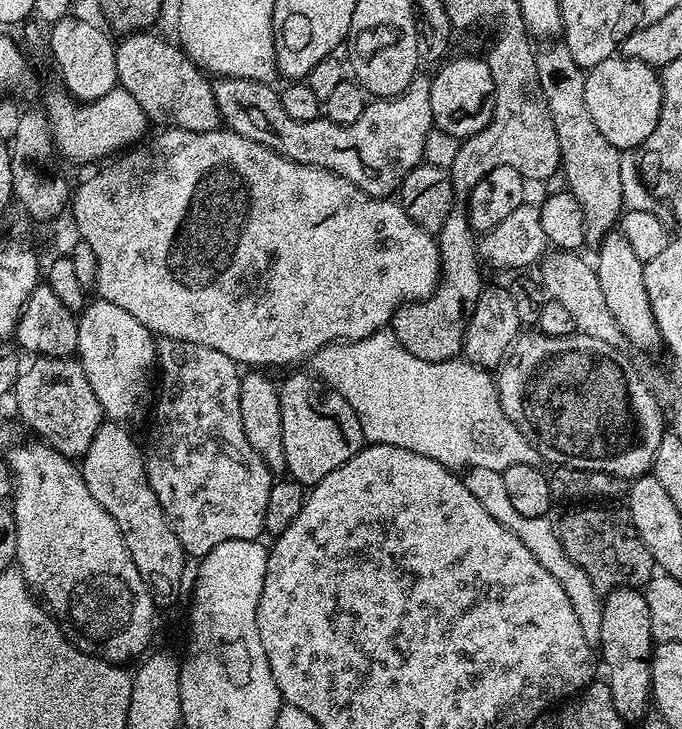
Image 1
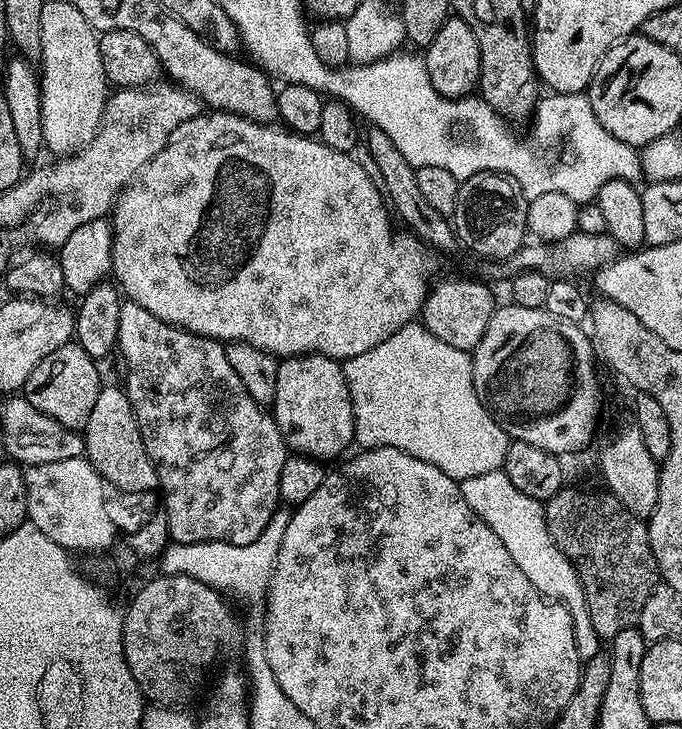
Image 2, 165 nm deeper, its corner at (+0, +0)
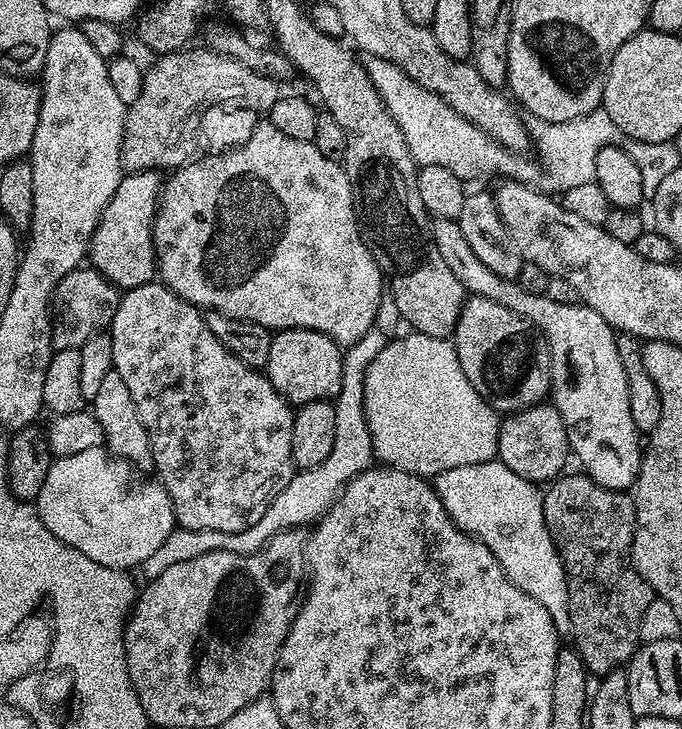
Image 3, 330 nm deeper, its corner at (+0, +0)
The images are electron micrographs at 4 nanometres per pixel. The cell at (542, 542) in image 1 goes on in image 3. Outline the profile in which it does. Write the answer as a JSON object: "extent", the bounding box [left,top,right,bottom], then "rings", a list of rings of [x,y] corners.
{"extent":[434,458,574,641],"rings":[[[493,458],[474,466],[454,466],[454,470],[442,470],[442,474],[434,478],[434,487],[442,506],[446,506],[448,517],[459,528],[483,542],[490,550],[490,554],[498,558],[510,582],[514,582],[514,586],[526,590],[530,598],[535,598],[536,601],[542,602],[542,606],[546,606],[561,641],[571,641],[574,634],[574,622],[570,622],[570,594],[560,555],[554,546],[550,530],[546,530],[544,492],[526,478],[518,478],[518,474],[514,474],[514,470],[510,470],[510,466],[503,464],[499,458]]]}

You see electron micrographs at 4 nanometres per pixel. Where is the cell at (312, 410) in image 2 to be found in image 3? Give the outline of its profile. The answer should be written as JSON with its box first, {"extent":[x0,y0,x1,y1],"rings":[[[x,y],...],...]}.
{"extent":[266,328,344,406],"rings":[[[285,328],[277,331],[270,342],[270,358],[266,375],[268,380],[293,406],[332,400],[342,386],[344,354],[326,334],[309,328]]]}

